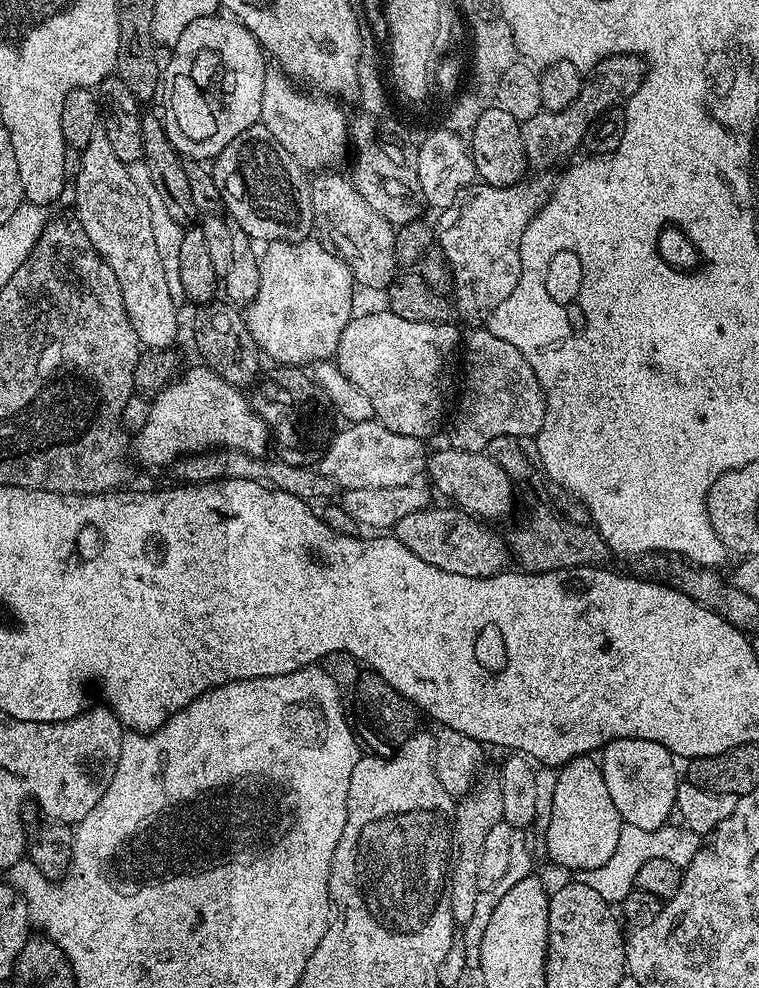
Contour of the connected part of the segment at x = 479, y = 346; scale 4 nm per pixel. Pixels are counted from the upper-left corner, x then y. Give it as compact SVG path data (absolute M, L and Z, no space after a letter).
M487 327L477 328L480 328L477 332L472 332L469 336L467 333L462 344L464 393L461 394L460 405L456 408L454 444L467 452L485 451L490 440L499 435L535 437L546 414L544 392L540 389L530 362L526 362L526 358L522 358L522 354L518 354L518 350L510 346L510 342L494 338Z

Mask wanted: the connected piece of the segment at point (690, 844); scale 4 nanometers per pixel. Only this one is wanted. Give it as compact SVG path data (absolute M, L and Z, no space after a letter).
M676 822L663 824L658 830L642 830L638 826L621 823L618 834L618 846L614 846L614 854L606 861L606 866L598 866L594 870L579 873L579 883L590 886L605 902L619 906L636 888L638 870L650 858L662 858L666 862L674 862L681 870L688 867L688 863L698 854L702 838L696 832L681 826Z

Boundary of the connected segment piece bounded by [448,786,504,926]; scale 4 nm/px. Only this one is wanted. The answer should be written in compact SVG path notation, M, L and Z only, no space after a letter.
M473 787L471 792L459 797L456 805L454 832L458 837L458 851L455 853L454 867L451 869L448 881L452 923L456 926L463 926L466 922L470 922L470 918L474 918L474 902L478 902L482 891L478 886L478 862L482 842L486 842L486 834L490 834L490 830L494 830L494 826L501 824L504 818L499 787L480 787Z

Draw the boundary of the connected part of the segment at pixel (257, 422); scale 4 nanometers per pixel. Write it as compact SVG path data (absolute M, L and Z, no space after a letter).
M199 366L200 368L192 368L188 373L185 374L181 380L179 378L173 379L167 386L161 388L155 393L154 399L151 401L152 409L150 410L150 418L146 418L146 426L142 426L140 432L135 433L134 436L134 456L137 461L141 460L148 468L160 468L163 464L171 465L173 462L180 460L181 458L187 457L189 454L203 453L207 450L213 449L233 449L238 452L244 452L250 456L263 457L270 448L270 428L269 425L264 425L264 420L255 412L254 409L248 405L248 400L243 396L241 389L237 385L226 382L223 378L218 375L217 372L212 371L207 366Z

